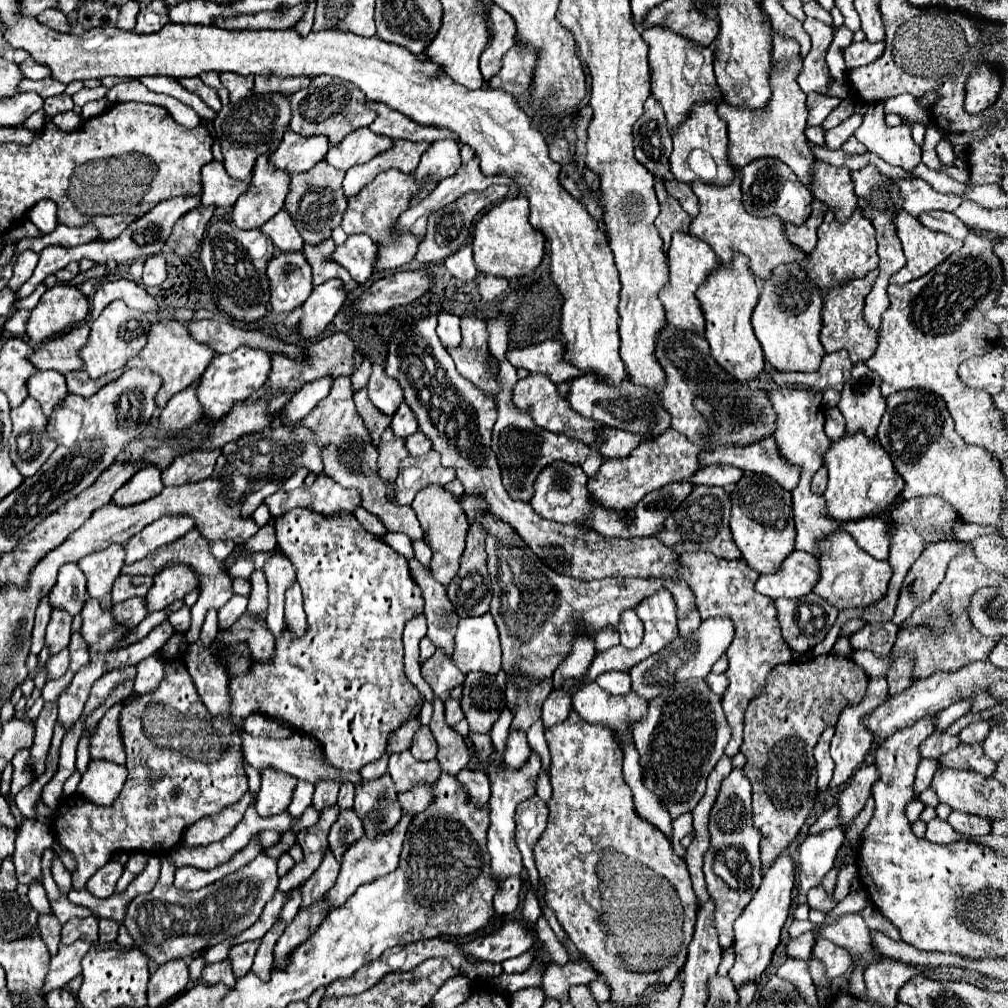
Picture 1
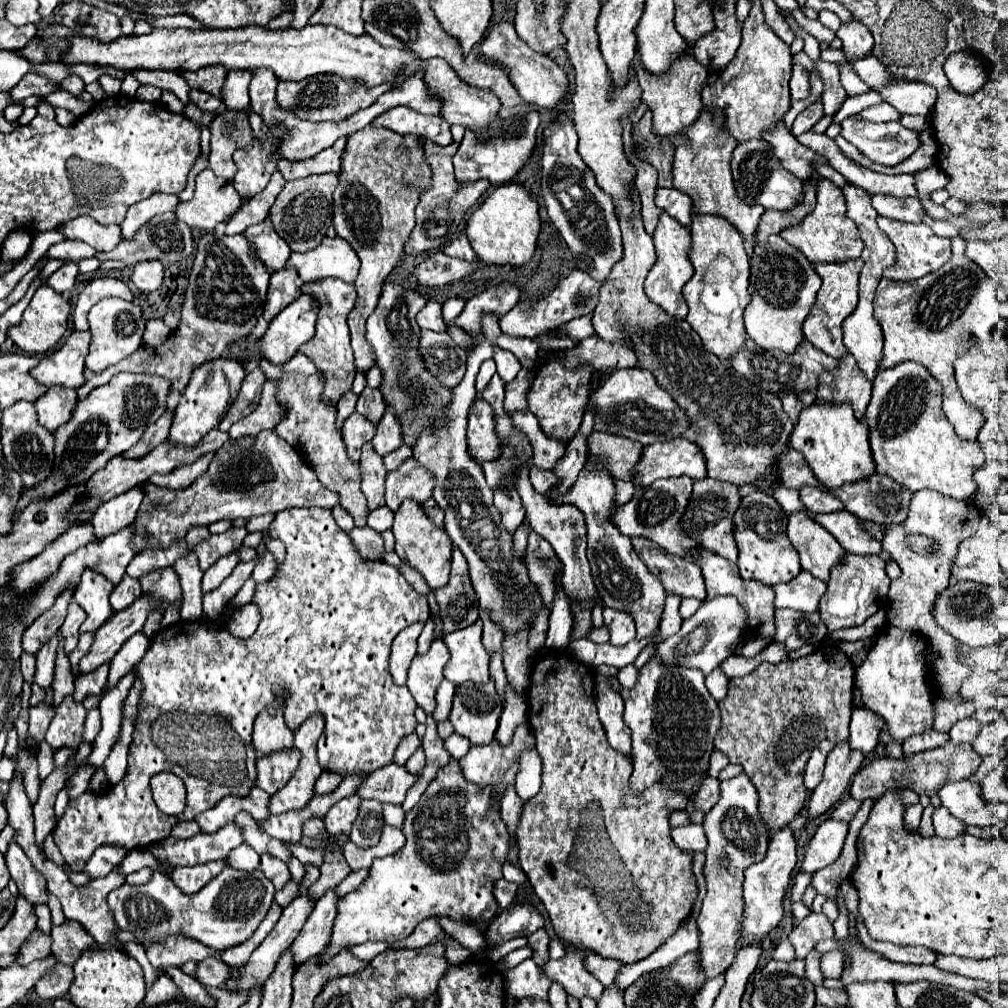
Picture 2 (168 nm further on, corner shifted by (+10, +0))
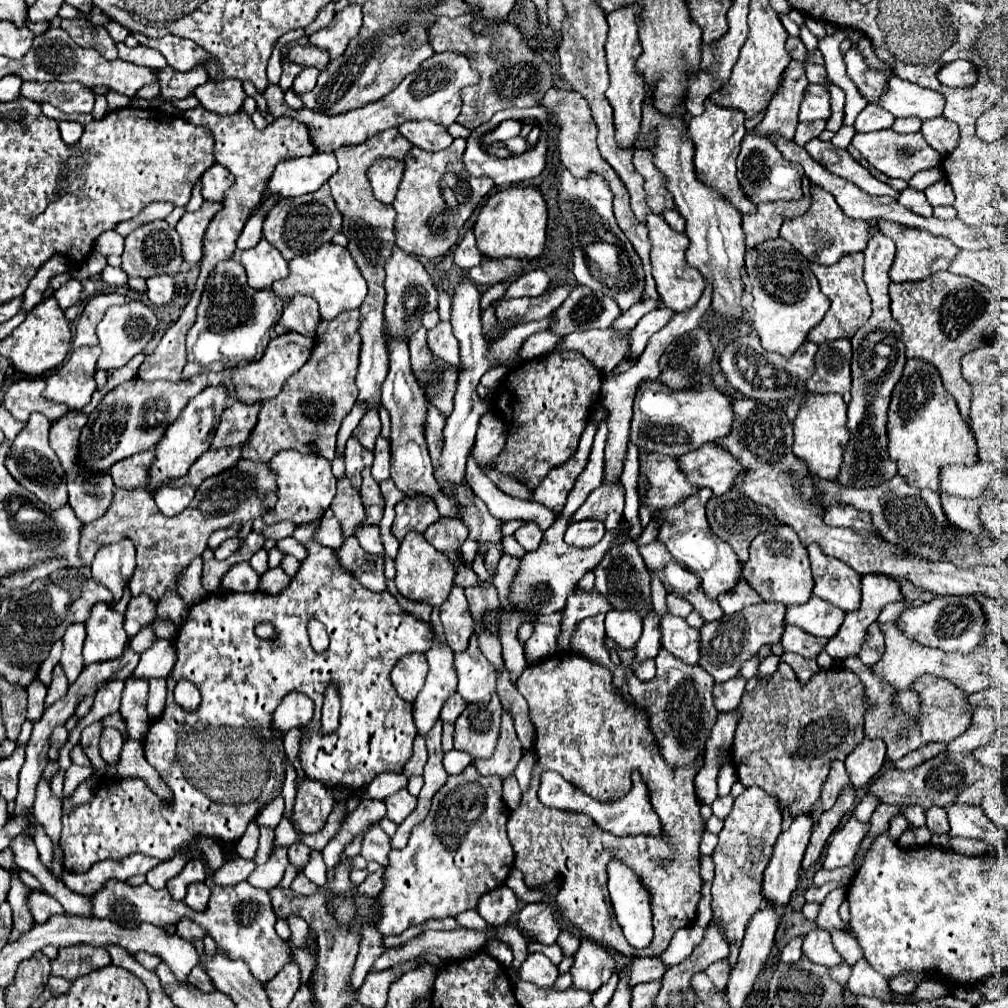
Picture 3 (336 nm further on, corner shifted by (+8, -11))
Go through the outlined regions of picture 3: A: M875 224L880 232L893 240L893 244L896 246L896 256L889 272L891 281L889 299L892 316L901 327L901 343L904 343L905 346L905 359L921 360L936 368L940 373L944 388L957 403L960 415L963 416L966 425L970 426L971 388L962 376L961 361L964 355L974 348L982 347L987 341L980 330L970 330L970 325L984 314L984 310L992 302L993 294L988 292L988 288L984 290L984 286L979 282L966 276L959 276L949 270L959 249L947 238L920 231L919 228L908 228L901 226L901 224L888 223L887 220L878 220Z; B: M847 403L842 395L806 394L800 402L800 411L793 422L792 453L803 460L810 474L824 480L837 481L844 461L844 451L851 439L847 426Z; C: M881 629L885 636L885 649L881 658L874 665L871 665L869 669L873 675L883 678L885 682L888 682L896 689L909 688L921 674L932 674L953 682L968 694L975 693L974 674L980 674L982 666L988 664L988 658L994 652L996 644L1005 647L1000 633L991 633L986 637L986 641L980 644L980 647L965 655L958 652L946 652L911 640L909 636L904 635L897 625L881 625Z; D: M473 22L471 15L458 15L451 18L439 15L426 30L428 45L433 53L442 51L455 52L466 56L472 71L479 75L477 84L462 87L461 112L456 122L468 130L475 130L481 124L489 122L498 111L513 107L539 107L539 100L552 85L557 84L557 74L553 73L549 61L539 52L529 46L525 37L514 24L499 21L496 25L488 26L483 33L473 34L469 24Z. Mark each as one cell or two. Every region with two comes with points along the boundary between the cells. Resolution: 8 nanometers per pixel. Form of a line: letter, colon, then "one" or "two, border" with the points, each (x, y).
A: two, border (948, 269), (940, 269), (914, 281), (891, 283)
B: one
C: one
D: one

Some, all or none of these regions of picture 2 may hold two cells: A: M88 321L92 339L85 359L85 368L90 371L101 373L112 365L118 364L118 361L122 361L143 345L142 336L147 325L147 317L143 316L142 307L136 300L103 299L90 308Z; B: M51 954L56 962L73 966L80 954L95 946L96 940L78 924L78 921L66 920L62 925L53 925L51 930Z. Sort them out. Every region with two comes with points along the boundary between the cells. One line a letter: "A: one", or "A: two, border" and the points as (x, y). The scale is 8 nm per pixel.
A: one
B: one

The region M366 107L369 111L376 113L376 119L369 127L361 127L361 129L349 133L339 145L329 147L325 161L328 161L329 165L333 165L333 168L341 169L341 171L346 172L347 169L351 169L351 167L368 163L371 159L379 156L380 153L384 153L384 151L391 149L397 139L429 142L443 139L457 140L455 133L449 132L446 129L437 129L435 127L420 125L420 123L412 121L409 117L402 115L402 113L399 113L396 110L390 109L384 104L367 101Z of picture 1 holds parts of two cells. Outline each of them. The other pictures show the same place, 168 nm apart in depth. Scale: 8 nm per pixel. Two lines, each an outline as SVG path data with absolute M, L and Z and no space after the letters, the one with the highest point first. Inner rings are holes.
M367 101L367 109L376 113L376 119L370 124L369 129L391 139L405 139L407 141L434 142L443 139L457 140L455 133L446 129L437 129L420 125L402 113L392 110L384 104Z
M361 127L349 133L339 145L329 147L325 161L335 169L346 172L356 165L368 163L380 153L388 151L395 140L389 137L376 135L369 127Z

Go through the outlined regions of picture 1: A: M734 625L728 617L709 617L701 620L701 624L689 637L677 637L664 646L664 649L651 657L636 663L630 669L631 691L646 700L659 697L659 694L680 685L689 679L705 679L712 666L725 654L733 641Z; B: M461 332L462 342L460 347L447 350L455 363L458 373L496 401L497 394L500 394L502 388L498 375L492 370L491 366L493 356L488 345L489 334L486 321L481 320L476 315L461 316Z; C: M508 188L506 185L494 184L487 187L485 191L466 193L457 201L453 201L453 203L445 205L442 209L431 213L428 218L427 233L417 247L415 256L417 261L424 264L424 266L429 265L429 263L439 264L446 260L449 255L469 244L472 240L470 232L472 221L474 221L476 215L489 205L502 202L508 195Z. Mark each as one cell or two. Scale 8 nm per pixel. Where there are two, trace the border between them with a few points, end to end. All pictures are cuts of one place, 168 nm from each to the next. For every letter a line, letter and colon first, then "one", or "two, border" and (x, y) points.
A: one
B: one
C: one

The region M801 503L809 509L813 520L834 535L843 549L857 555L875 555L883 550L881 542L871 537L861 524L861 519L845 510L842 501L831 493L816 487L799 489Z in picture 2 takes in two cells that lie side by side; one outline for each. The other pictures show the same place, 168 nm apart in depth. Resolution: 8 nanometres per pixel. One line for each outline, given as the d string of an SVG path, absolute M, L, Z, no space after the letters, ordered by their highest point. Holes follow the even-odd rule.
M801 487L799 498L801 503L809 509L809 513L831 514L835 511L845 510L845 505L836 496L822 492L821 489L816 489L816 487Z
M835 511L831 514L810 513L810 516L829 533L832 533L848 553L875 555L883 550L881 542L863 529L861 519L849 511Z

